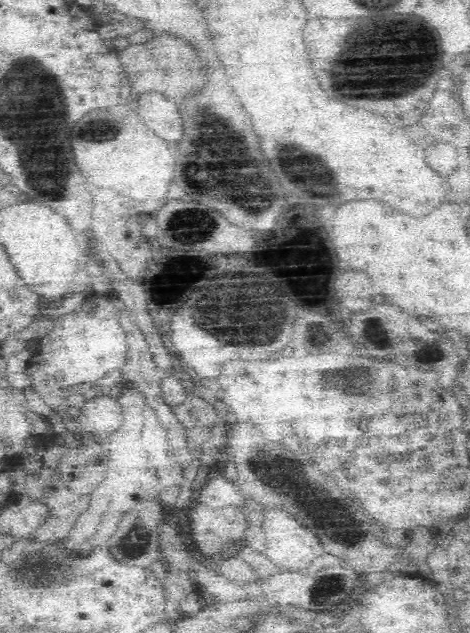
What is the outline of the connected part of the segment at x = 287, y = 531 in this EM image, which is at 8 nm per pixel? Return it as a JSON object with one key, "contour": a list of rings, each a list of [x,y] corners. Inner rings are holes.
{"contour":[[[261,508],[259,512],[255,512],[256,519],[265,530],[267,536],[267,546],[263,550],[263,556],[277,566],[282,572],[295,572],[295,570],[303,570],[309,566],[311,560],[319,558],[325,554],[319,538],[307,530],[297,518],[293,518],[287,510],[273,510],[273,508]]]}

